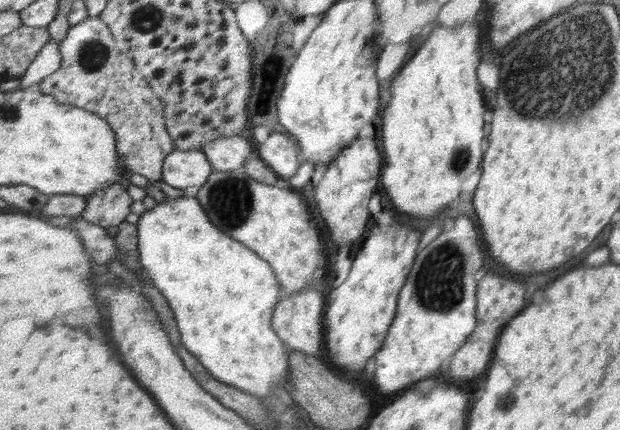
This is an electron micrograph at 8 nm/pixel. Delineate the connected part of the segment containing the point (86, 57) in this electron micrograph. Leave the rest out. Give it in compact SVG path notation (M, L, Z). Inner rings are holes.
M87 16L81 23L71 26L63 41L58 43L58 50L62 57L60 68L41 79L36 87L45 94L52 95L61 104L85 108L108 121L117 135L117 154L122 159L122 165L130 173L139 173L151 182L160 182L163 178L164 159L176 150L165 128L164 105L130 59L117 49L111 31L104 21L97 16Z

